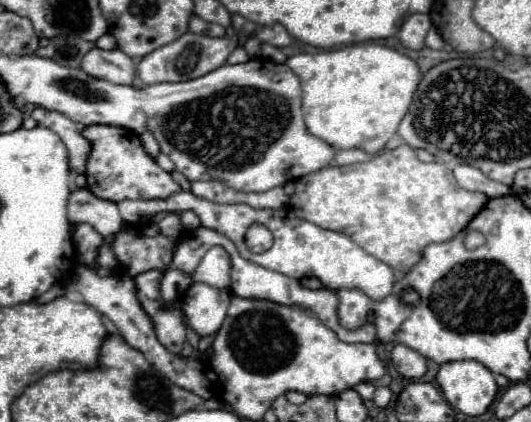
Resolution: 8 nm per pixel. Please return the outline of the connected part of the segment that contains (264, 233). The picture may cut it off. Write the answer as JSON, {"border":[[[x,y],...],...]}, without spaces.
{"border":[[[251,225],[247,235],[245,235],[247,247],[255,253],[263,253],[273,245],[273,235],[269,229],[265,229],[263,225]]]}

